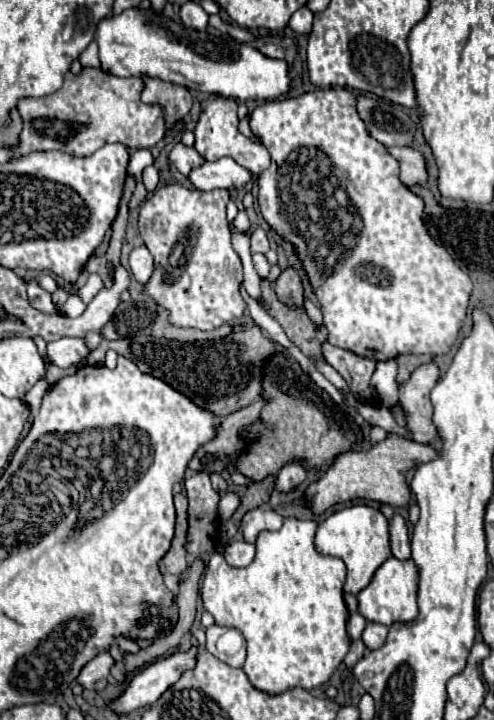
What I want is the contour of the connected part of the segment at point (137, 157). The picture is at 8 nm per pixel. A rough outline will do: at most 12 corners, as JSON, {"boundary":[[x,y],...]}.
{"boundary":[[136,149],[130,155],[128,175],[142,179],[142,171],[152,165],[148,149]]}

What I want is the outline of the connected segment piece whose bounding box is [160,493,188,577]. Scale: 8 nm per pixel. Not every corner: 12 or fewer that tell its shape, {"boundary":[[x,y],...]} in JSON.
{"boundary":[[174,495],[176,533],[160,571],[180,577],[188,567],[188,499]]}

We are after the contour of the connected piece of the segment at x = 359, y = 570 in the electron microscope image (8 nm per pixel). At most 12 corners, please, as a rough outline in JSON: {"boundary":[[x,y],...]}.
{"boundary":[[370,505],[318,525],[316,549],[340,557],[356,595],[392,557],[388,519]]}

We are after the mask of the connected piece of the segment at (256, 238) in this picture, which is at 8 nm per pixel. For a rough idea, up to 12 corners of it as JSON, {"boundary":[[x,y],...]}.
{"boundary":[[258,227],[250,238],[251,253],[267,253],[267,233]]}

